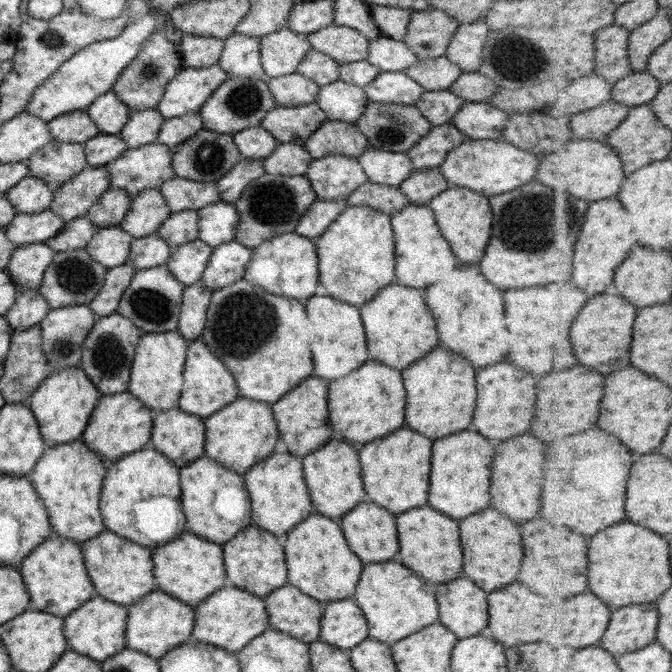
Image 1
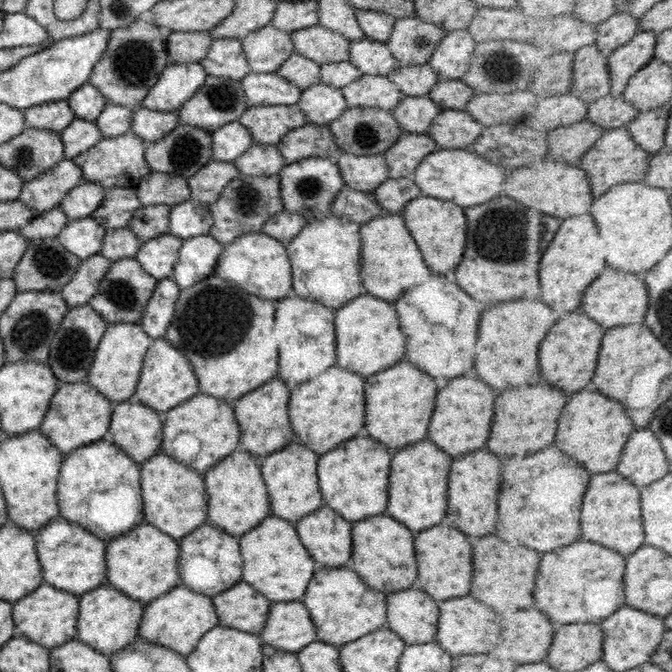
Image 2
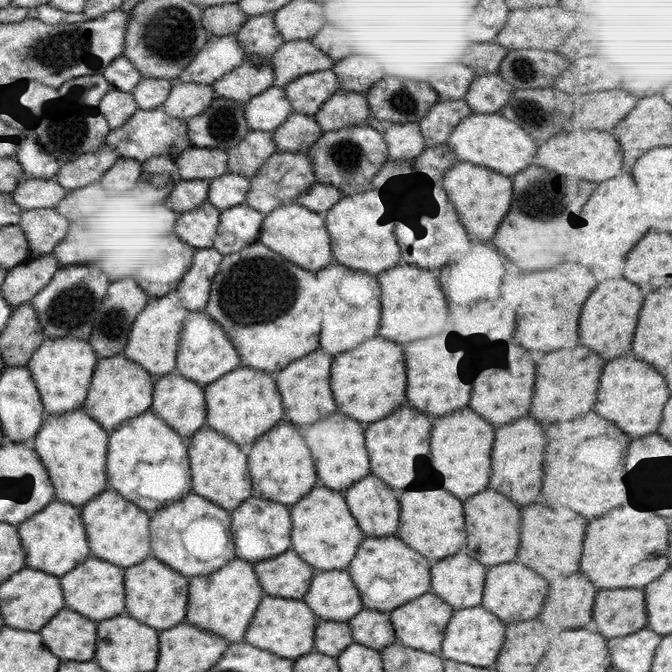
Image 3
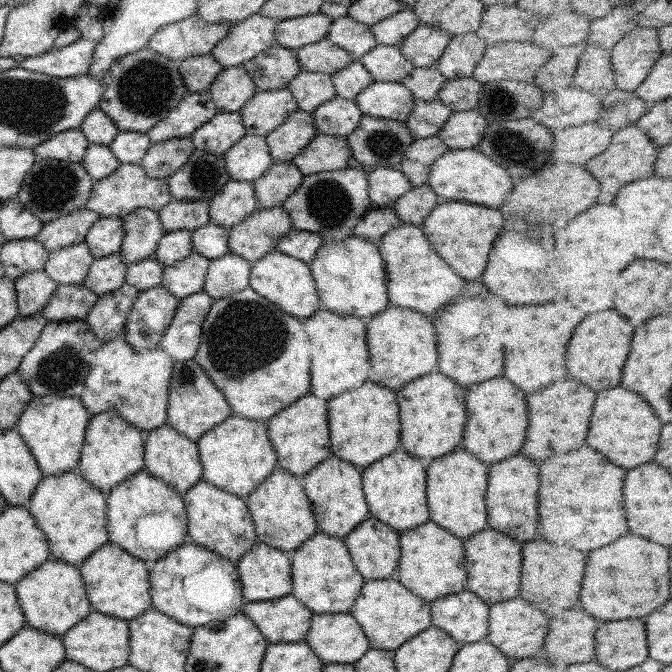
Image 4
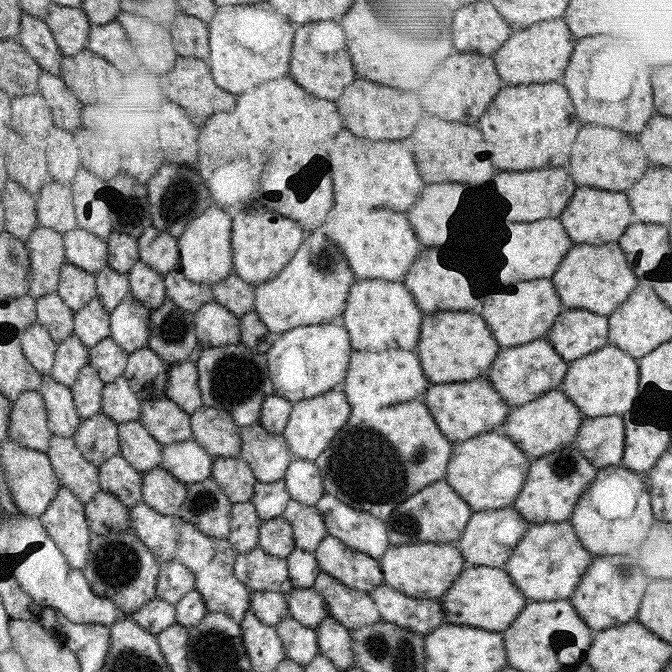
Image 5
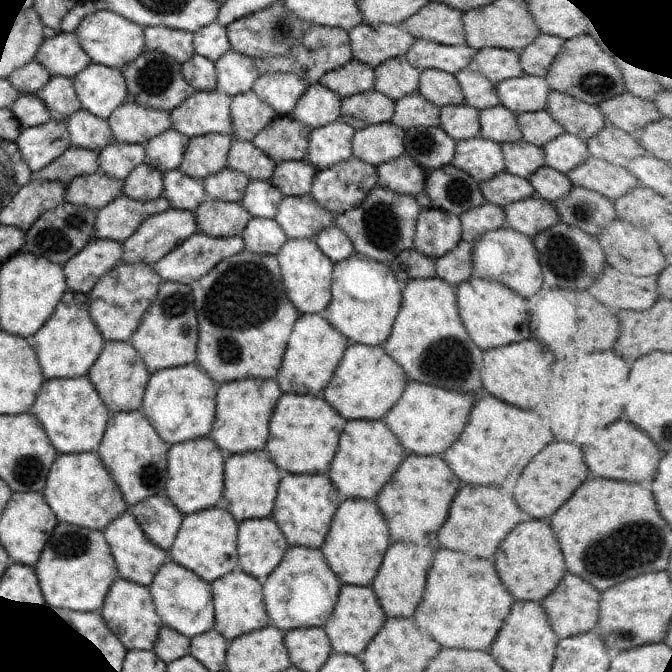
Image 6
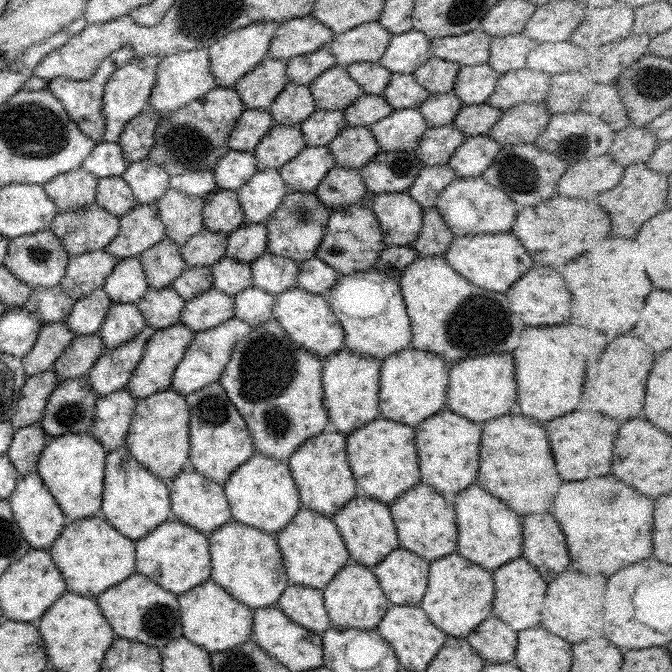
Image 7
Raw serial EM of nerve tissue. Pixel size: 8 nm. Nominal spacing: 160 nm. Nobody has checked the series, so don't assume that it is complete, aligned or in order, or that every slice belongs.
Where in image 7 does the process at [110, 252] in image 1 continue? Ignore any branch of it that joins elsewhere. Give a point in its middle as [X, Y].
[122, 323]

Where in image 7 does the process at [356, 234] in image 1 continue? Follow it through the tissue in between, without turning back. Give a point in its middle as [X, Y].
[369, 306]

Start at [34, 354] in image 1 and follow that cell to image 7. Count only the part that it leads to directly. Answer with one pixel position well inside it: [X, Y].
[28, 442]

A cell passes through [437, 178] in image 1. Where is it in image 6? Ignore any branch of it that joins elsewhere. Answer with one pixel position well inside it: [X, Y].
[453, 267]

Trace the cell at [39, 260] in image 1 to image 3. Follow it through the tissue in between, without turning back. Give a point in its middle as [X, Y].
[44, 228]

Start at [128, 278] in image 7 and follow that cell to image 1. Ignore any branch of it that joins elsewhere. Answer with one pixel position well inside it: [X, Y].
[108, 211]

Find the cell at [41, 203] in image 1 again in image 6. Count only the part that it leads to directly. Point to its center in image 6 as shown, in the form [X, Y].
[101, 90]

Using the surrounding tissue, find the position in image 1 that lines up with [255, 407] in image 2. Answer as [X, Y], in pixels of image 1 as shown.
[293, 413]

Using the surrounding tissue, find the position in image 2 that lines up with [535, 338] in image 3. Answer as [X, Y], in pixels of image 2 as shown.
[492, 377]

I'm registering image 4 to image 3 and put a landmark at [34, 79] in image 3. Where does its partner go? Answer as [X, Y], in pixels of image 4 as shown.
[15, 132]

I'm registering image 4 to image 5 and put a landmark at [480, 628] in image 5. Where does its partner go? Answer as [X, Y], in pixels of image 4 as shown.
[79, 457]

